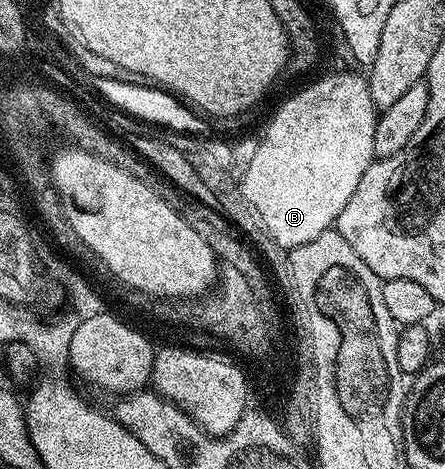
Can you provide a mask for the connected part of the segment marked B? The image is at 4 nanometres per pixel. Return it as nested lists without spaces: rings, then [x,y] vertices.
[[[332,71],[332,76],[327,76],[324,80],[315,80],[308,88],[303,88],[300,92],[295,92],[275,113],[271,116],[271,121],[267,124],[263,136],[258,137],[259,145],[255,155],[255,163],[252,164],[251,172],[248,172],[248,195],[251,197],[255,215],[263,223],[263,229],[272,239],[276,240],[283,248],[293,249],[297,246],[305,246],[305,242],[313,242],[313,238],[320,236],[322,232],[328,231],[338,221],[341,210],[345,210],[345,202],[353,198],[353,190],[357,190],[357,182],[361,182],[361,174],[376,159],[373,150],[373,134],[375,133],[375,122],[377,119],[377,109],[373,98],[369,94],[369,86],[362,75],[354,76],[354,71]]]

